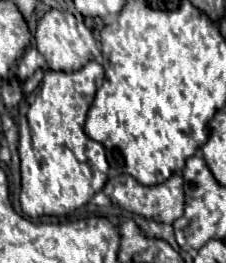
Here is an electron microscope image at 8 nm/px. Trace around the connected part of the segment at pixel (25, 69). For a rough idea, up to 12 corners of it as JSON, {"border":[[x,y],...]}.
{"border":[[27,48],[17,64],[17,78],[33,76],[45,68],[37,48]]}

